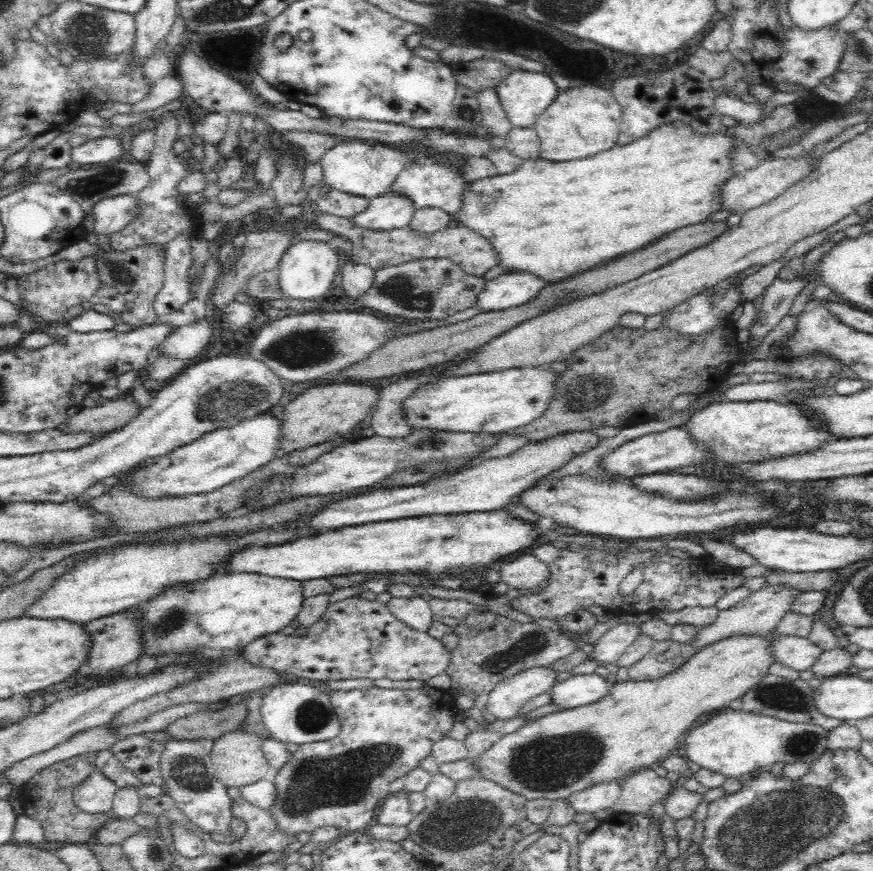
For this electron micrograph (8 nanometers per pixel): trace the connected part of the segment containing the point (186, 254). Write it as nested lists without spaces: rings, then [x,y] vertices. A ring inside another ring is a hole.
[[[178,236],[168,244],[164,261],[163,288],[154,296],[153,307],[157,316],[180,310],[191,299],[187,271],[193,265],[189,236]]]

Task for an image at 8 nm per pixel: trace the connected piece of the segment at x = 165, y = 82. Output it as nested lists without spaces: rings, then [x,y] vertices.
[[[174,73],[160,79],[142,100],[130,104],[132,110],[128,113],[132,115],[144,114],[149,110],[160,108],[160,106],[164,106],[168,102],[172,102],[172,100],[180,100],[184,95],[183,81]]]

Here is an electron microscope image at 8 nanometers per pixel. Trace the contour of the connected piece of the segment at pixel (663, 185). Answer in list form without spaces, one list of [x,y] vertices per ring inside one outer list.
[[[674,121],[657,126],[630,144],[586,158],[564,162],[540,157],[527,160],[511,173],[468,182],[468,188],[462,194],[462,207],[453,216],[453,224],[484,236],[500,256],[498,265],[508,272],[532,274],[556,283],[580,275],[610,258],[641,250],[678,228],[703,223],[712,212],[720,211],[718,186],[738,169],[728,158],[732,142],[733,136],[726,131],[700,135],[690,125]]]

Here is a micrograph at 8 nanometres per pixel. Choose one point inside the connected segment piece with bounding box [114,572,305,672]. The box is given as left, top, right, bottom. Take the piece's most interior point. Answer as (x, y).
(226, 611)

